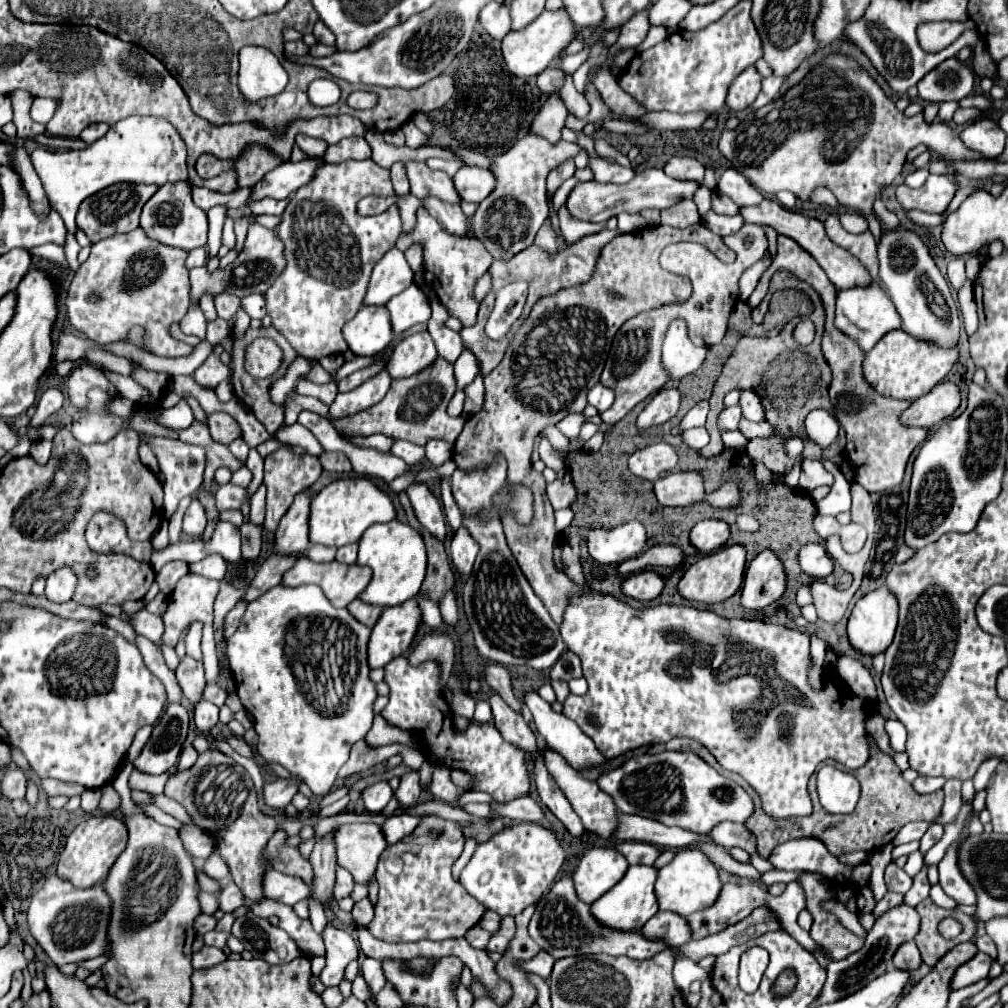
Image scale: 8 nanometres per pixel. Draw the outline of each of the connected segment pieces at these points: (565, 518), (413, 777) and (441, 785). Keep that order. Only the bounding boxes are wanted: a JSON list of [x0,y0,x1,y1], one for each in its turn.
[[555,509,573,533],[395,769,421,807],[431,765,461,803]]

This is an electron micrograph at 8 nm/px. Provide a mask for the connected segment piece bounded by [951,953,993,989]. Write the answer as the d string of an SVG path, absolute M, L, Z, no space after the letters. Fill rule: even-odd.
M977 953L971 961L963 963L953 981L951 981L951 989L961 989L961 987L967 987L971 983L977 983L981 979L987 979L987 973L991 969L991 963L993 963L993 957L985 955L985 953Z

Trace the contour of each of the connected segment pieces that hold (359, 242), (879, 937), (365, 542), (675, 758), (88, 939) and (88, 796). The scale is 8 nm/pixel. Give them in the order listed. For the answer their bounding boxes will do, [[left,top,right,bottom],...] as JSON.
[[263,159,401,359],[811,903,919,1007],[359,521,427,605],[597,751,753,835],[27,873,111,965],[81,789,101,813]]

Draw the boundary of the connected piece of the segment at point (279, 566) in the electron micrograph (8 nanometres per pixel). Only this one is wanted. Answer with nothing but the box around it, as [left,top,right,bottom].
[243,555,297,601]

